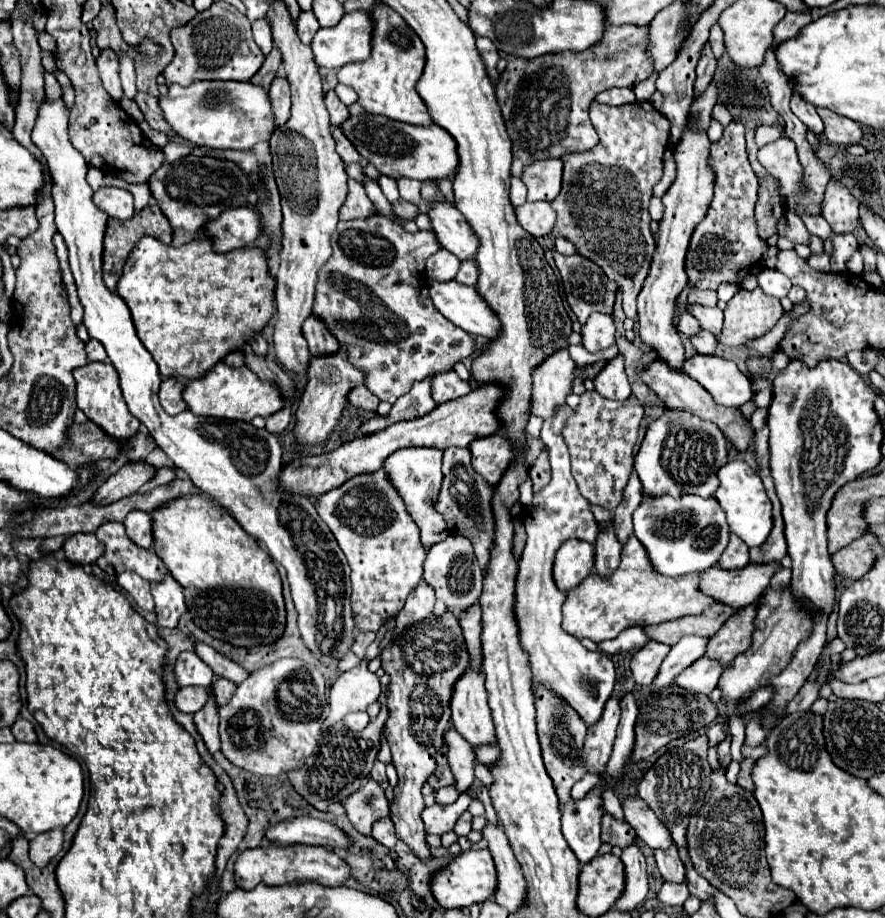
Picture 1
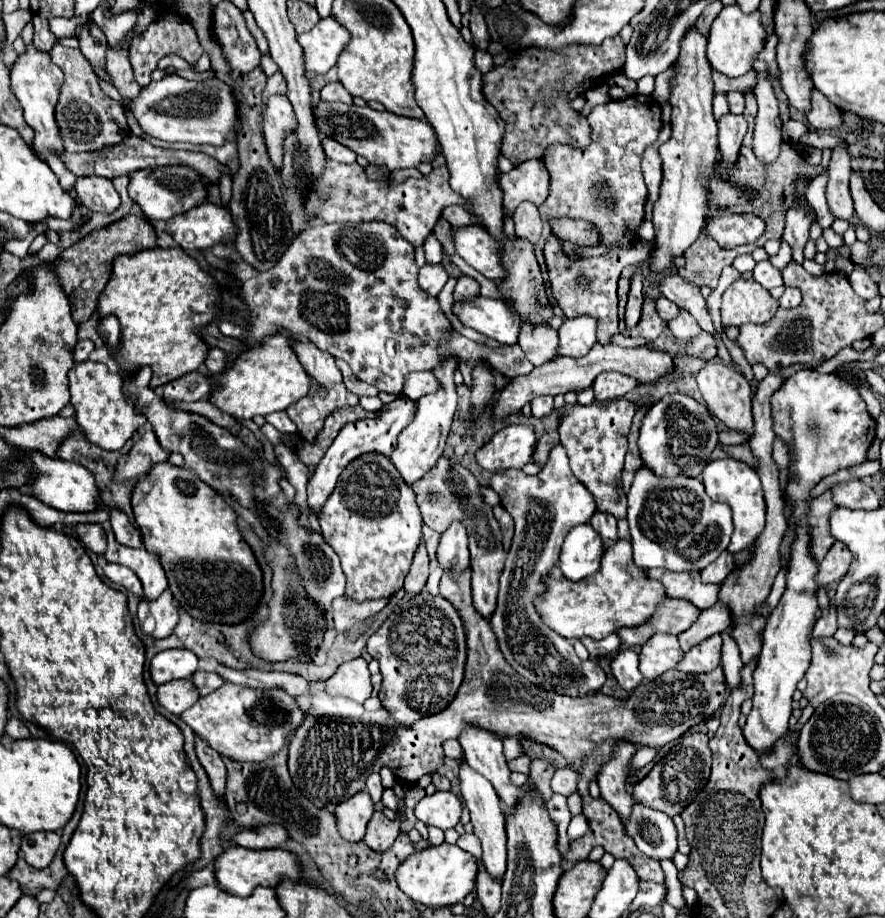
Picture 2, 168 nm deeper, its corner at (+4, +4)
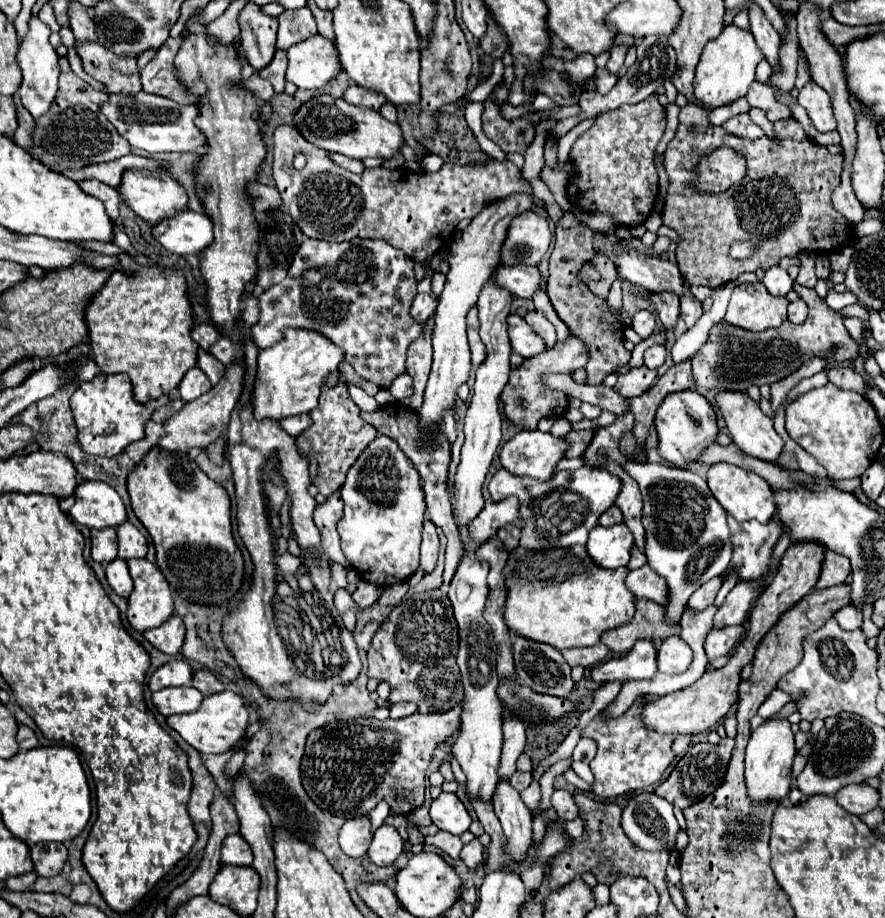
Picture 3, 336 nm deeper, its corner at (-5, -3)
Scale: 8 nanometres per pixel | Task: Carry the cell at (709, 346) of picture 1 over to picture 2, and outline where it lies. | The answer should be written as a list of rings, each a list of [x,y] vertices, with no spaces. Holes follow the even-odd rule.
[[[681,309],[679,317],[671,319],[667,325],[669,325],[671,333],[673,333],[677,339],[681,339],[681,341],[689,341],[689,339],[693,339],[693,337],[697,337],[697,335],[701,333],[697,321],[695,321],[695,319],[691,317],[691,313],[687,313],[685,309]]]

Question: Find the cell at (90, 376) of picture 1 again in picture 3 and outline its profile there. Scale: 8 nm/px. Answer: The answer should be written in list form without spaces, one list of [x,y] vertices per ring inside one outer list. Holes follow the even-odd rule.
[[[98,374],[88,382],[82,382],[70,398],[72,414],[78,424],[78,442],[86,454],[118,456],[128,444],[144,438],[146,422],[152,412],[146,404],[140,404],[132,396],[132,384],[124,374]]]

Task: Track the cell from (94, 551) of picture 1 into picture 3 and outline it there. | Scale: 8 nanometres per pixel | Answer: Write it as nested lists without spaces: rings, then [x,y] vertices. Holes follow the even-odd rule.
[[[114,528],[90,530],[92,534],[92,558],[100,564],[108,564],[118,556],[118,540]]]

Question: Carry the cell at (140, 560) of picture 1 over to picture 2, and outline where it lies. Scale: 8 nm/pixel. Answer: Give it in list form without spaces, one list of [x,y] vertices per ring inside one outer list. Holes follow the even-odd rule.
[[[107,531],[105,559],[111,563],[129,567],[139,577],[139,581],[143,585],[143,599],[153,601],[167,589],[167,579],[165,579],[165,573],[159,565],[159,559],[155,557],[155,553],[149,553],[145,547],[139,547],[139,549],[123,547],[121,543],[115,541],[111,531]]]

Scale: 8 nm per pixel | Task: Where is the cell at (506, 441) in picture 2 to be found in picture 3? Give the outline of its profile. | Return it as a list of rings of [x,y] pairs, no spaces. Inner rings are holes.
[[[520,430],[500,450],[500,462],[516,476],[548,480],[552,478],[554,466],[564,456],[566,448],[566,442],[550,432]]]

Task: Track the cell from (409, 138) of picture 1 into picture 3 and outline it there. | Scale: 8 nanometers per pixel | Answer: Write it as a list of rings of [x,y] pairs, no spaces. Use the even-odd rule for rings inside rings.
[[[328,94],[314,96],[306,104],[302,104],[294,116],[294,126],[308,142],[316,144],[318,148],[360,160],[364,158],[390,160],[398,156],[400,148],[404,146],[404,136],[396,122],[388,122],[376,110],[352,106],[342,98],[332,98]]]

